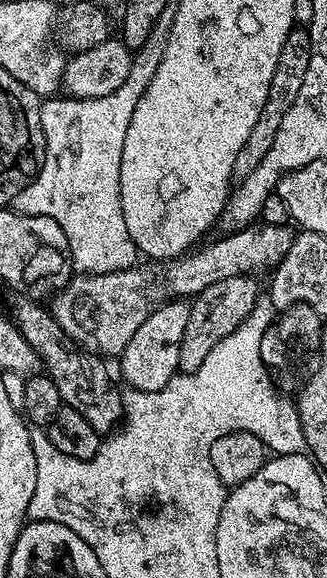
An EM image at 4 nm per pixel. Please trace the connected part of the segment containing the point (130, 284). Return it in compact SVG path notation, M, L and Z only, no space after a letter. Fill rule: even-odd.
M251 225L226 233L223 239L198 251L193 250L169 261L142 261L123 271L78 273L70 284L53 296L55 321L72 337L72 341L99 357L120 357L136 329L164 303L179 297L193 297L208 285L237 275L257 276L257 271L273 272L294 244L295 232L289 226Z

